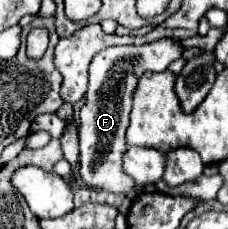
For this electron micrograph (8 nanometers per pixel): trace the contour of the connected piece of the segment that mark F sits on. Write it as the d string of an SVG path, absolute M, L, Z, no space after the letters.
M164 37L144 45L114 45L102 49L92 59L86 103L80 109L80 125L78 125L80 163L82 163L80 175L84 183L88 183L94 189L124 193L126 197L130 197L134 179L124 173L122 159L128 149L126 129L128 129L128 115L132 109L134 85L144 71L166 71L170 63L182 57L182 53L184 47L180 39Z

